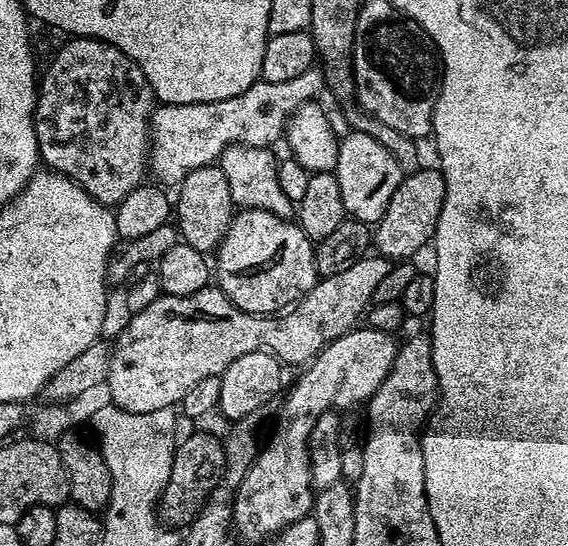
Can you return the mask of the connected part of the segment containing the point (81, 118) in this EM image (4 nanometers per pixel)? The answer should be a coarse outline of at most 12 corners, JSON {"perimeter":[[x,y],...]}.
{"perimeter":[[72,37],[42,71],[44,167],[112,208],[144,185],[155,89]]}

